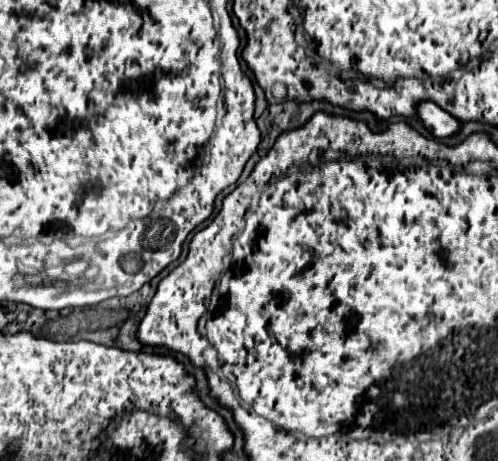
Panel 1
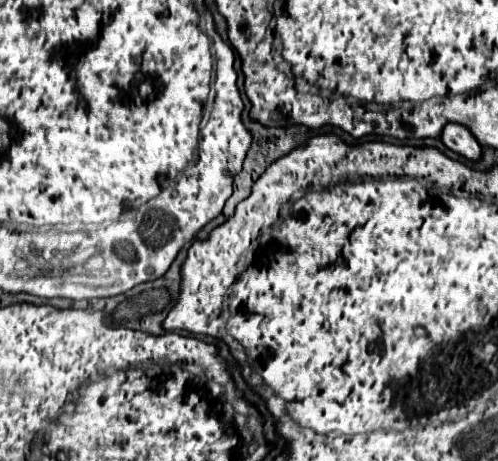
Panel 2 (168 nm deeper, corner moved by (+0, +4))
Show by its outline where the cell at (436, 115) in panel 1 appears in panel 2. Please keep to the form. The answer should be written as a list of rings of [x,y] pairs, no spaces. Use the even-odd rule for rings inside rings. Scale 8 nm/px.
[[[448,123],[442,133],[442,143],[452,149],[454,153],[470,159],[470,161],[480,161],[482,159],[482,147],[476,141],[476,137],[462,125]]]

